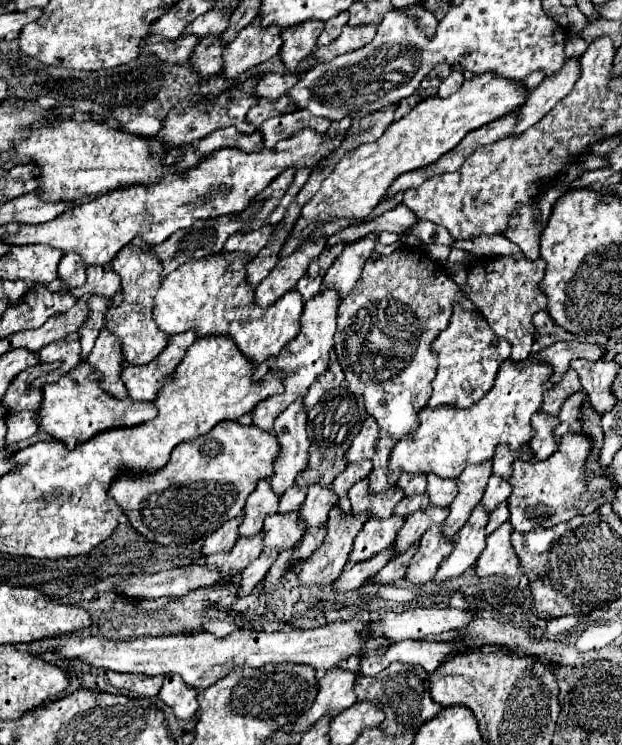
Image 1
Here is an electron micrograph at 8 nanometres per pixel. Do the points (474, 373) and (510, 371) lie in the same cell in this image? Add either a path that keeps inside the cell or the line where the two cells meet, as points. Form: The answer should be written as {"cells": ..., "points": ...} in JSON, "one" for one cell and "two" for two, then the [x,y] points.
{"cells":"two","points":[[425,408],[431,410],[440,407],[469,408],[469,406],[478,402],[493,387],[501,364],[510,359]]}

